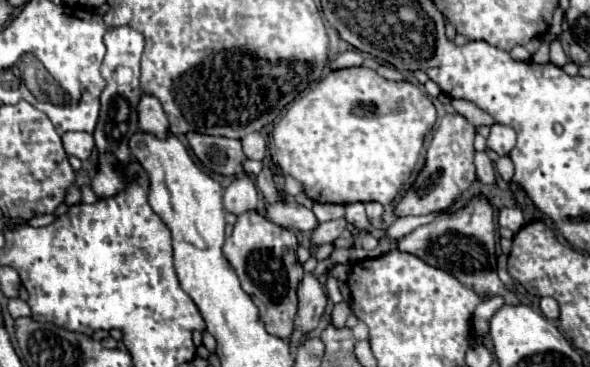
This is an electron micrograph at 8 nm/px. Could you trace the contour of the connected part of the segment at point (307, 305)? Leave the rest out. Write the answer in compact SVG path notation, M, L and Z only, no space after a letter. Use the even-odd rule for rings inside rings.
M304 274L300 288L298 288L298 316L296 316L296 332L292 334L292 342L294 346L300 344L300 340L310 334L316 326L320 316L324 314L328 296L324 286L320 284L320 280L314 274Z

